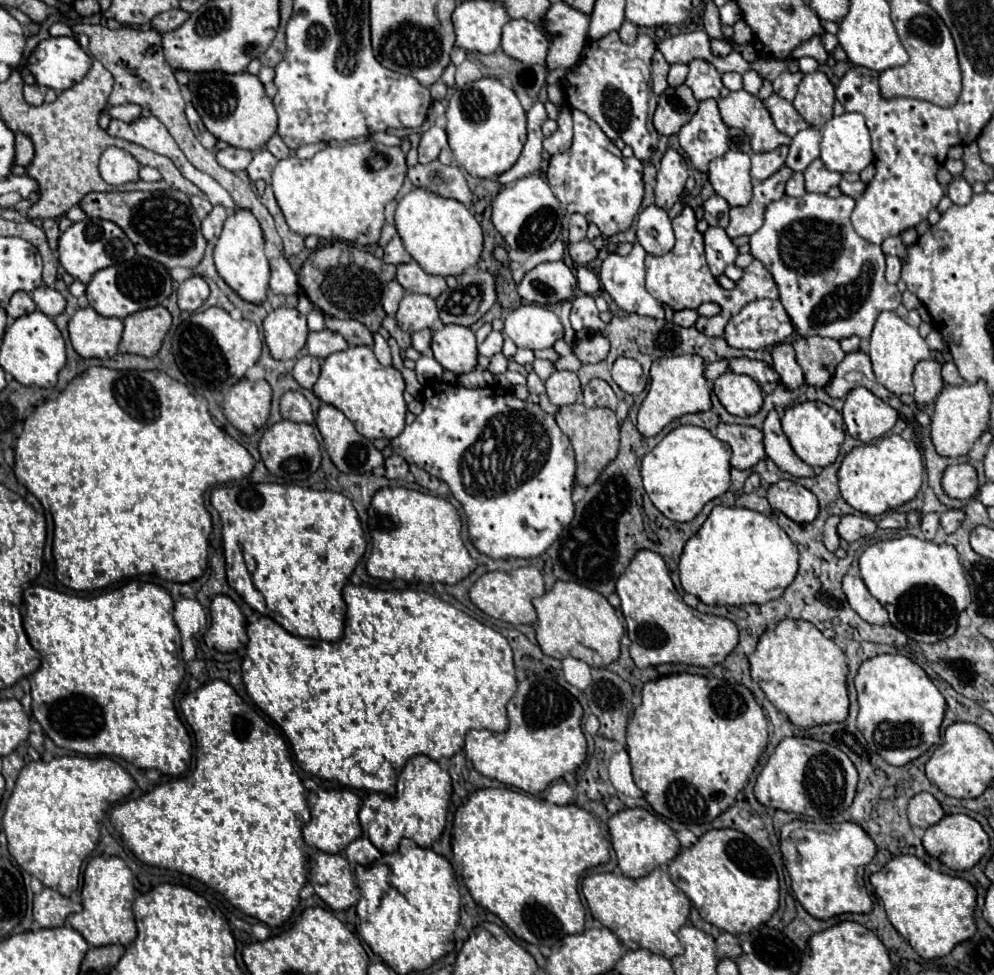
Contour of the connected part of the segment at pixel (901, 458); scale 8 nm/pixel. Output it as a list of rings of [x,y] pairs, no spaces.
[[[886,435],[876,443],[854,447],[838,469],[839,491],[844,501],[866,515],[882,515],[896,509],[916,497],[922,485],[922,453],[912,441],[904,441],[900,435]]]

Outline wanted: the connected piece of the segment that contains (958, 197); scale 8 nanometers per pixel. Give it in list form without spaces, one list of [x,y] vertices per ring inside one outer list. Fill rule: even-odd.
[[[956,177],[950,185],[948,185],[948,197],[956,203],[956,205],[968,205],[972,199],[972,187],[970,183],[966,183],[962,177]]]

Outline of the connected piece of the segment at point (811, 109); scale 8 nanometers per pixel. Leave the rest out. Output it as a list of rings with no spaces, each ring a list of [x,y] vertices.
[[[814,71],[800,81],[798,95],[792,105],[812,127],[822,127],[832,119],[834,85],[822,71]]]

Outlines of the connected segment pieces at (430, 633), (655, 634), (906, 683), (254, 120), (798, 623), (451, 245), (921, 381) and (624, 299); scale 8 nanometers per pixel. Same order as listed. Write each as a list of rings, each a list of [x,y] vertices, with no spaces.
[[[348,583],[344,587],[344,601],[348,605],[346,611],[346,627],[344,637],[336,643],[328,641],[316,641],[308,637],[296,637],[282,629],[274,619],[270,617],[258,617],[258,621],[247,626],[248,647],[246,648],[246,659],[242,663],[242,681],[246,685],[246,691],[250,699],[270,717],[274,719],[284,735],[288,737],[296,763],[328,781],[338,781],[350,789],[366,789],[366,791],[378,791],[386,795],[396,793],[396,779],[400,771],[404,769],[404,763],[414,755],[428,755],[430,759],[438,761],[440,757],[452,757],[464,747],[464,737],[470,729],[490,729],[490,731],[508,731],[508,717],[506,717],[506,703],[516,693],[516,671],[512,661],[512,647],[508,641],[494,629],[482,625],[480,621],[468,617],[464,611],[452,607],[450,603],[424,593],[424,591],[382,591],[372,589],[366,585],[352,585]]]
[[[642,549],[634,555],[616,583],[616,593],[622,601],[628,639],[632,641],[630,657],[640,669],[665,663],[711,668],[722,663],[738,645],[738,629],[730,619],[704,615],[682,601],[664,559],[654,551]]]
[[[876,655],[860,665],[854,685],[860,707],[856,725],[868,747],[886,763],[906,765],[938,743],[946,701],[914,661],[904,655]]]
[[[204,71],[188,73],[190,101],[198,115],[202,117],[206,129],[220,141],[232,147],[256,151],[266,145],[266,141],[276,133],[276,111],[272,99],[266,97],[260,79],[248,71],[224,73],[224,71]]]
[[[804,619],[780,621],[760,637],[756,651],[748,659],[752,679],[760,685],[766,699],[778,711],[786,713],[794,725],[824,725],[848,717],[846,655],[832,639],[826,639],[814,623]]]
[[[424,187],[412,189],[398,201],[396,229],[406,251],[428,275],[460,275],[476,265],[482,253],[482,229],[474,215],[460,201],[440,197]]]
[[[920,361],[914,369],[914,387],[916,387],[914,401],[918,405],[932,403],[944,387],[942,375],[940,375],[940,363],[938,361]]]
[[[638,243],[634,245],[634,249],[626,257],[622,257],[618,253],[610,253],[600,265],[598,279],[600,279],[602,287],[606,289],[606,293],[616,301],[616,305],[620,309],[624,309],[628,313],[636,313],[636,315],[664,319],[664,309],[644,287],[644,257],[646,257],[646,251]]]

